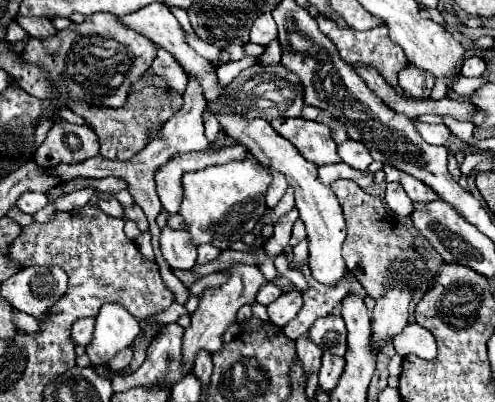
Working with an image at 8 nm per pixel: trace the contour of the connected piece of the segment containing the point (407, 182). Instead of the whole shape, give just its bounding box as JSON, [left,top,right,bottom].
[388,169,438,203]

